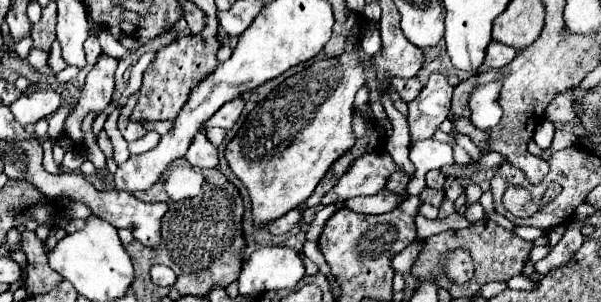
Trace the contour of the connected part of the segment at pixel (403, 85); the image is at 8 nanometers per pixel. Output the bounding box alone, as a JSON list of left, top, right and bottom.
[392,77,422,103]

